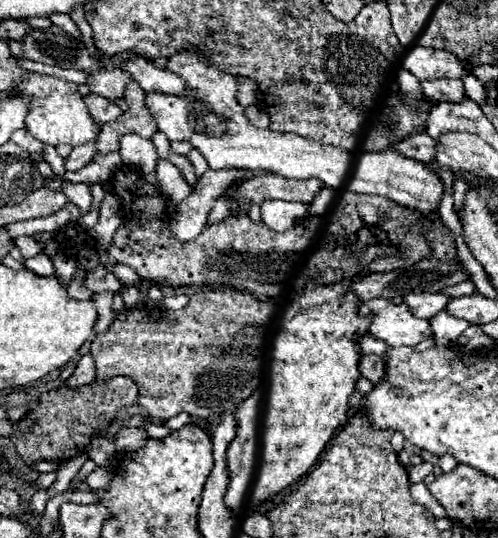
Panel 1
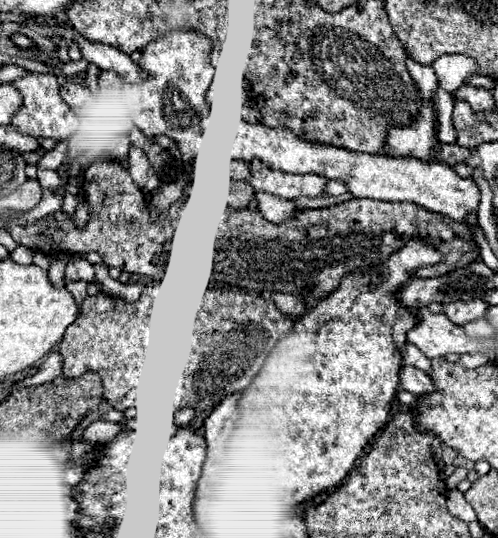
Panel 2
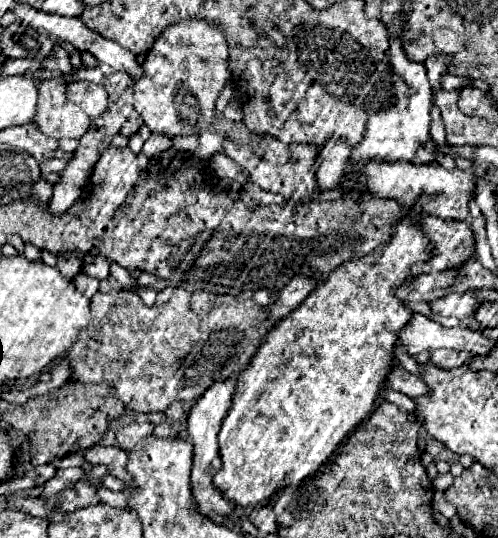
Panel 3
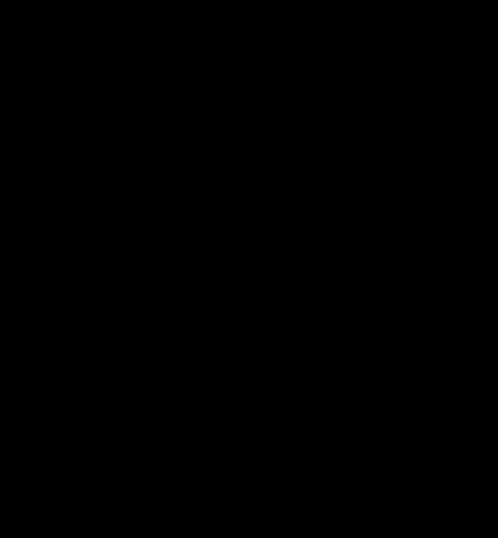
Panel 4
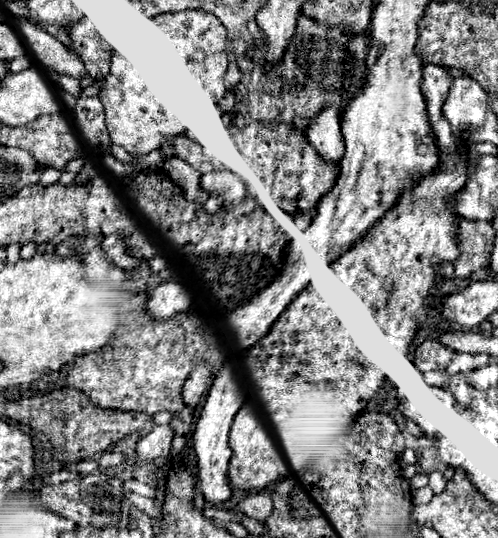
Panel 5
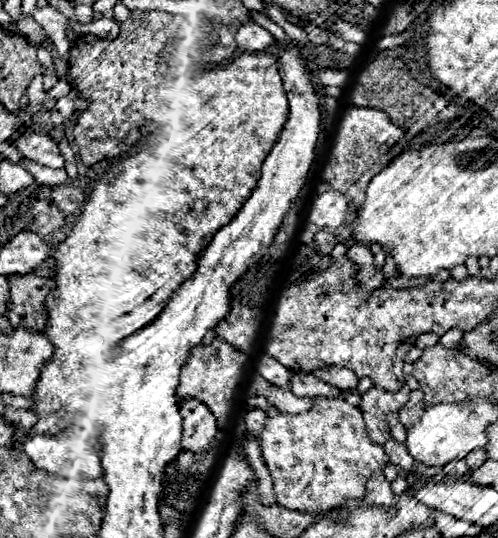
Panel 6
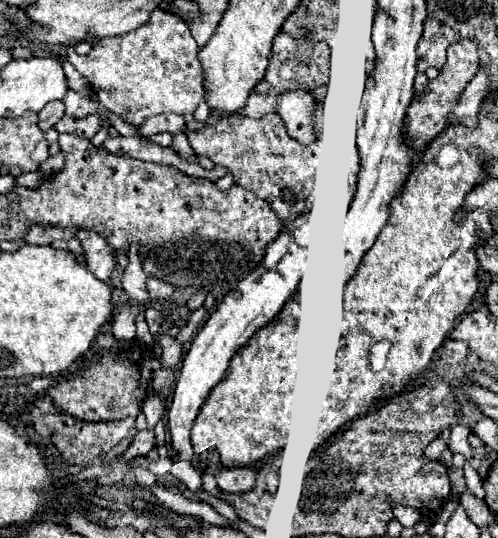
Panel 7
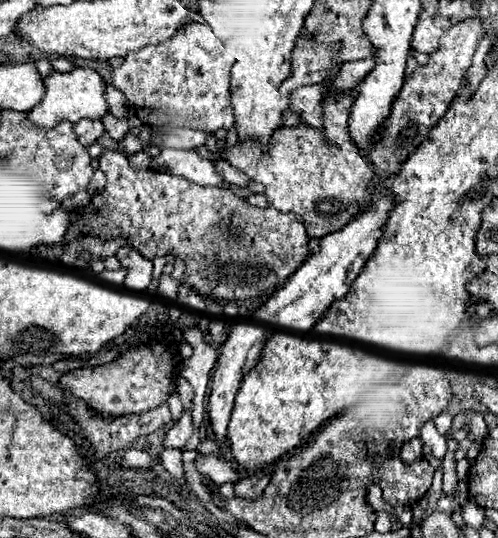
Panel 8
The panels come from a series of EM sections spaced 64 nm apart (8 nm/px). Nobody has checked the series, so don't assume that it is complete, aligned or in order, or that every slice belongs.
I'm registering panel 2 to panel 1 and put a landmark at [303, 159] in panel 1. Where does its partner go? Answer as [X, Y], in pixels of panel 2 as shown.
[300, 154]

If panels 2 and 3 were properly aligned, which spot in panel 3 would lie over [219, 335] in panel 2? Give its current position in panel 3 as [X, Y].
[200, 332]

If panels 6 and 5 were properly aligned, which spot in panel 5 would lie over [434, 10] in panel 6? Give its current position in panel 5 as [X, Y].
[36, 500]

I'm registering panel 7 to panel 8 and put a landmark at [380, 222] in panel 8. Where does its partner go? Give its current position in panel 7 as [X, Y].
[377, 214]

